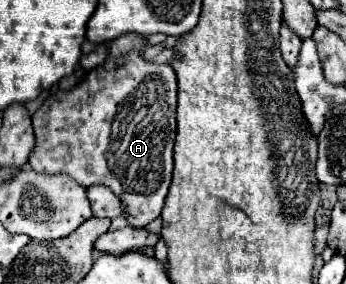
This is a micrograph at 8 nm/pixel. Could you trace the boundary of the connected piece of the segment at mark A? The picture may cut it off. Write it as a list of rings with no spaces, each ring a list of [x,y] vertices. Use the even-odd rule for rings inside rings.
[[[127,34],[127,36],[121,36],[117,40],[111,42],[111,54],[107,58],[107,62],[103,66],[97,66],[93,68],[83,80],[79,82],[75,88],[71,90],[57,90],[55,96],[49,96],[43,106],[33,114],[33,128],[35,128],[35,148],[29,156],[29,164],[35,172],[43,172],[43,174],[69,174],[73,180],[77,180],[81,186],[89,188],[93,184],[103,184],[107,188],[113,190],[113,194],[121,200],[123,204],[123,216],[127,218],[129,226],[133,228],[143,228],[147,226],[149,222],[153,222],[155,218],[159,218],[161,210],[163,210],[163,204],[165,204],[165,196],[167,196],[167,190],[169,190],[169,184],[171,184],[171,172],[173,172],[173,144],[175,144],[175,128],[177,128],[177,80],[175,80],[175,72],[169,68],[169,64],[153,64],[153,62],[147,62],[141,58],[141,50],[145,50],[145,38],[143,36],[135,36],[135,34]],[[119,56],[127,56],[127,64],[117,68],[113,62],[115,58]]]

